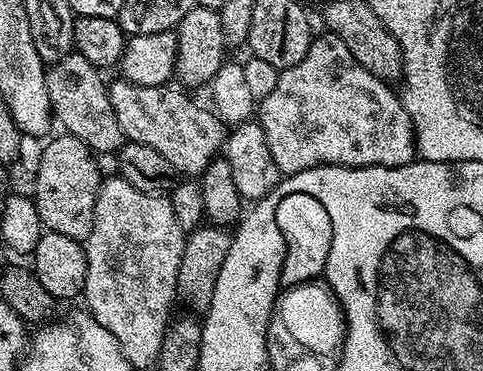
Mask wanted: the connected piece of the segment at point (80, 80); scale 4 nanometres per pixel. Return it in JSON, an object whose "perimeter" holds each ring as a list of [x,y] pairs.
{"perimeter":[[[73,51],[70,55],[66,55],[66,59],[62,59],[57,65],[47,66],[46,88],[49,91],[50,105],[52,107],[53,118],[60,123],[60,129],[70,134],[71,137],[82,139],[82,143],[86,143],[86,147],[90,147],[93,153],[114,153],[119,154],[120,149],[126,140],[122,127],[118,123],[118,119],[114,115],[114,107],[110,103],[110,95],[108,94],[108,85],[103,81],[101,70],[97,69],[94,63],[90,63],[90,59],[86,59]]]}

